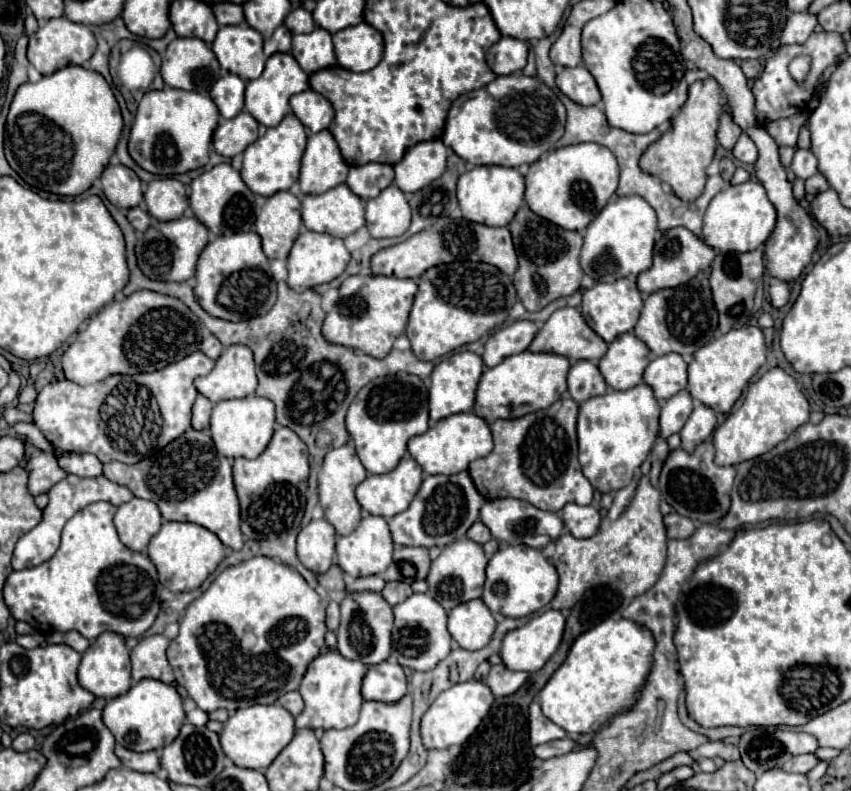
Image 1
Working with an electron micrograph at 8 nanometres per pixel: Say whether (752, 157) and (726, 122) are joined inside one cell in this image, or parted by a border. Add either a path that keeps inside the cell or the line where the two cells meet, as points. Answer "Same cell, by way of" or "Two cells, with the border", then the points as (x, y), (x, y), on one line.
Two cells, with the border (729, 152), (732, 150), (732, 147), (734, 146), (736, 139), (740, 135), (742, 135), (742, 133), (745, 132)

